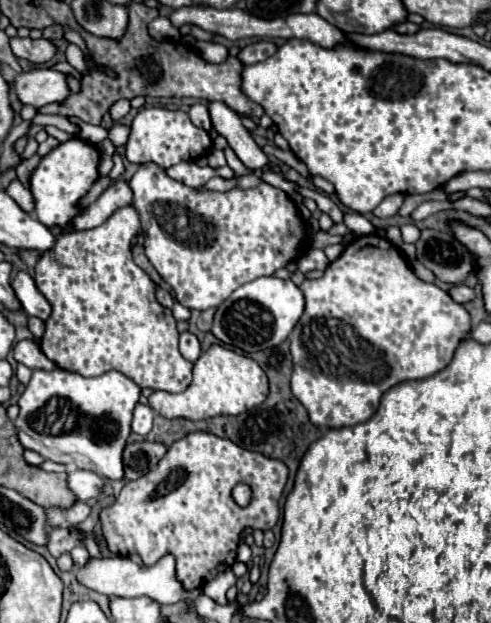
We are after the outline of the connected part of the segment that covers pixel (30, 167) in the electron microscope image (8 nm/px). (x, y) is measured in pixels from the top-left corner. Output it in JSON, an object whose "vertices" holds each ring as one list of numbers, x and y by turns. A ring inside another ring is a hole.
{"vertices":[[32,155,30,159,26,159,26,161,22,161,22,163,18,163,16,165,16,173,18,173,18,181,28,189,28,185,30,185,30,175,32,175,32,171,36,169,36,165,38,165,38,161,40,161,42,157,40,155]]}

